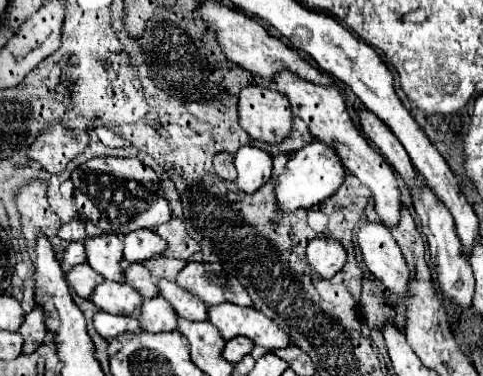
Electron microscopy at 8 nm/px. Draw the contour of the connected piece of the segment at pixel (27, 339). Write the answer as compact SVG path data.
M35 306L25 316L25 322L21 324L21 328L17 332L23 336L23 352L25 354L35 352L43 344L43 338L47 334L47 328L43 324L43 310L39 306Z

